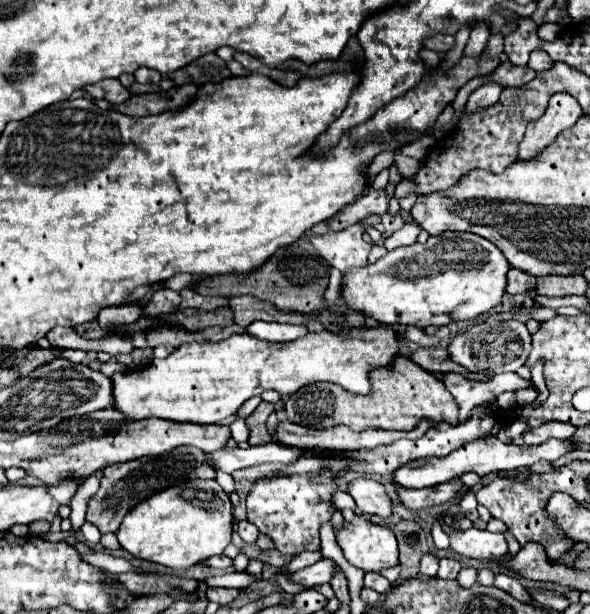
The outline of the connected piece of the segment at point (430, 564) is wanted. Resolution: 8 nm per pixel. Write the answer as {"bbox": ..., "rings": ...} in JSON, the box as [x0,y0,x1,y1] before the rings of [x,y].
{"bbox":[420,553,438,577],"rings":[[[426,553],[420,561],[420,573],[426,577],[434,577],[438,571],[438,557],[434,553]]]}

